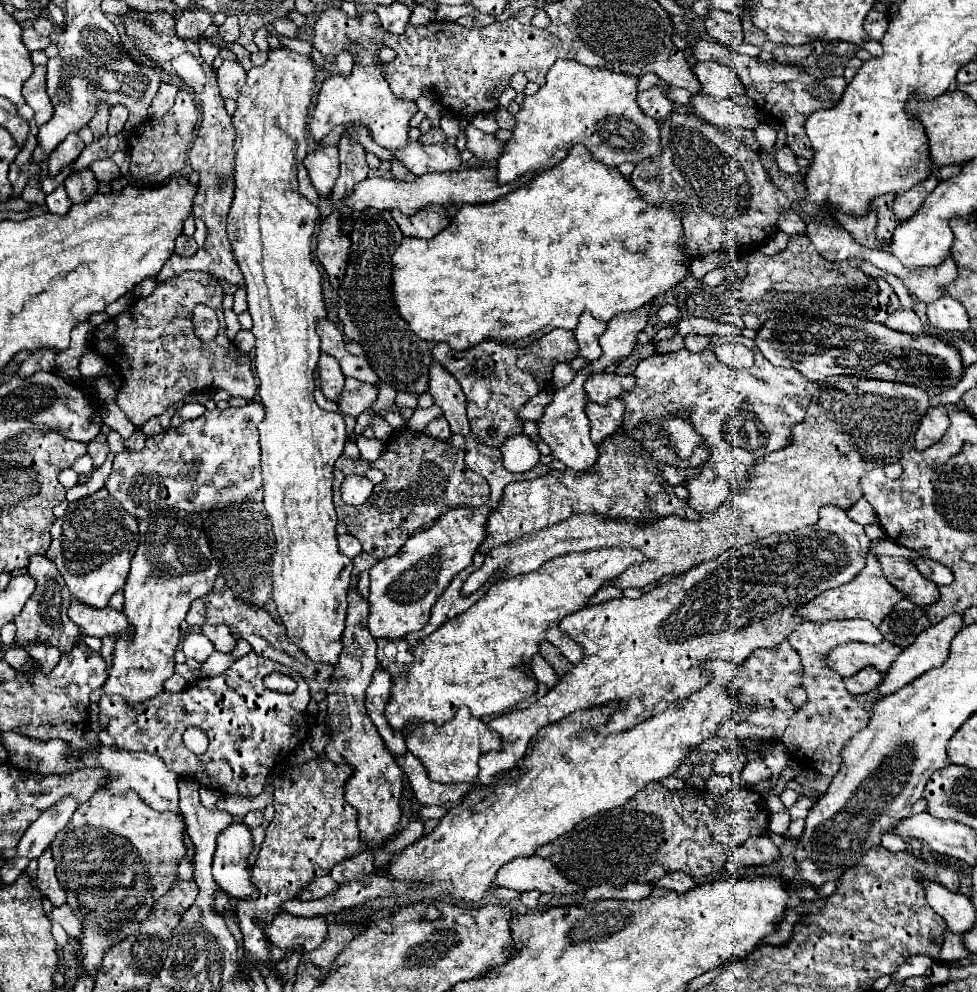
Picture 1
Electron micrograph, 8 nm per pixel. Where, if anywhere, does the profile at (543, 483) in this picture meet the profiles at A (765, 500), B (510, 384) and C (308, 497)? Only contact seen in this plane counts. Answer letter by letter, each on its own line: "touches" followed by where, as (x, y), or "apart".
A: touches (557, 523)
B: apart
C: apart

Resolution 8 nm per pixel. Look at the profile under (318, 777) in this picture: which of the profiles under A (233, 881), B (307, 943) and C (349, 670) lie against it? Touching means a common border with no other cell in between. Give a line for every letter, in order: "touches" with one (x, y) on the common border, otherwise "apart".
A: touches (253, 886)
B: touches (268, 923)
C: touches (344, 796)

